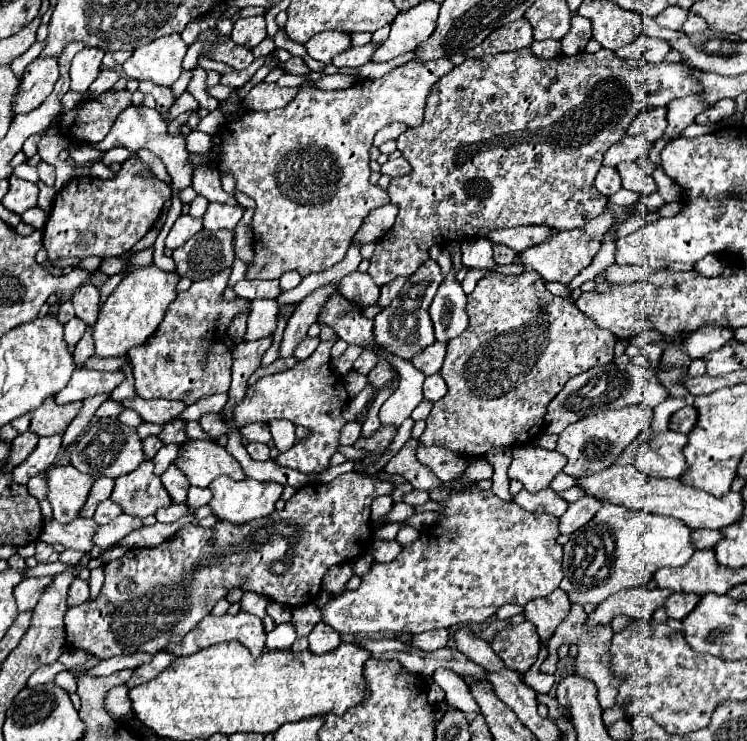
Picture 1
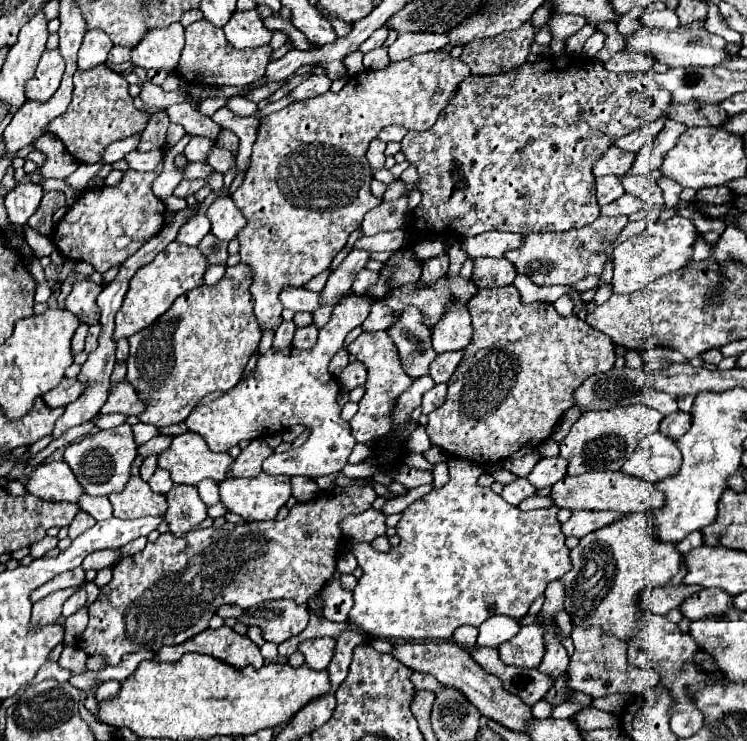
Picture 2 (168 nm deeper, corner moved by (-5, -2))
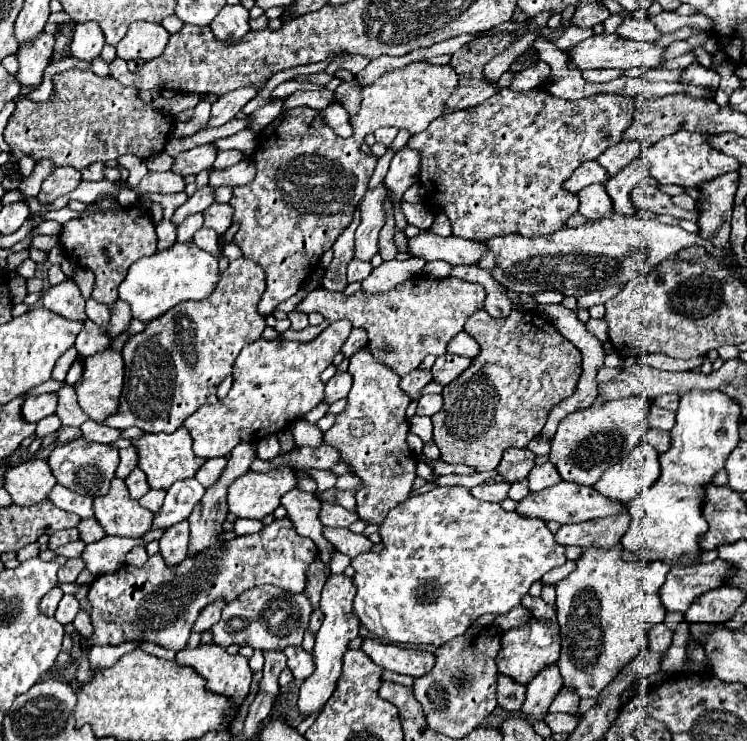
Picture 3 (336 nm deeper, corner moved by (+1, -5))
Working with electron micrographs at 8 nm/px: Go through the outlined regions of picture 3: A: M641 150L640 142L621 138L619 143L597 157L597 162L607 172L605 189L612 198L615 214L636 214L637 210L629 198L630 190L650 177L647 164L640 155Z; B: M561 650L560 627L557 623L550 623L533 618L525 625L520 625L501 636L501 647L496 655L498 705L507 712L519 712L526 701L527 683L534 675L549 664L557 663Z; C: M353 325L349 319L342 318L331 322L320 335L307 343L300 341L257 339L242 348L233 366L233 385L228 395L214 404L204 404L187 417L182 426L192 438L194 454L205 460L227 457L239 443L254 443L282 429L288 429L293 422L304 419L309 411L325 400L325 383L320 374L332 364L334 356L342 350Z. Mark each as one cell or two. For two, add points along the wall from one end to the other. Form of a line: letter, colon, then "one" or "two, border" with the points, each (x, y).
A: two, border (639, 155), (614, 175), (608, 177)
B: two, border (499, 673), (501, 672), (517, 682), (526, 684)
C: one

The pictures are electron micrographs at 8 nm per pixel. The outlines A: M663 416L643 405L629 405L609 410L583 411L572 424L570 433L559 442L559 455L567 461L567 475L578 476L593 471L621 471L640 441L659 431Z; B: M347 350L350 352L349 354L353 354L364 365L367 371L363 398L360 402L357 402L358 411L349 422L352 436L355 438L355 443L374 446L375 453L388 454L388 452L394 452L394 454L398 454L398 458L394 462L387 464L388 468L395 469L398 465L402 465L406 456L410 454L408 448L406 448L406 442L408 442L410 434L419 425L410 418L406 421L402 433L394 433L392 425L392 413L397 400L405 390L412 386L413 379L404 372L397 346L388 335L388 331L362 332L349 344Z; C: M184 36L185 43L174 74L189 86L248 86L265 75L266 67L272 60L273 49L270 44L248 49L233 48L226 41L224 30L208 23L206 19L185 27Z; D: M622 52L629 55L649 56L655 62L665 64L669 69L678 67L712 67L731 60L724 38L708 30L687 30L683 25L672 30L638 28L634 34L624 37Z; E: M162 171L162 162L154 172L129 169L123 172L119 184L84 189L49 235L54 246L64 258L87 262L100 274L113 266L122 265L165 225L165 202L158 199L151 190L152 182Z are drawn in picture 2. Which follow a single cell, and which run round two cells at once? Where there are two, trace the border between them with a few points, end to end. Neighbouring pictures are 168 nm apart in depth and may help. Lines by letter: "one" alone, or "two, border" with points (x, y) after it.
A: one
B: one
C: one
D: one
E: one

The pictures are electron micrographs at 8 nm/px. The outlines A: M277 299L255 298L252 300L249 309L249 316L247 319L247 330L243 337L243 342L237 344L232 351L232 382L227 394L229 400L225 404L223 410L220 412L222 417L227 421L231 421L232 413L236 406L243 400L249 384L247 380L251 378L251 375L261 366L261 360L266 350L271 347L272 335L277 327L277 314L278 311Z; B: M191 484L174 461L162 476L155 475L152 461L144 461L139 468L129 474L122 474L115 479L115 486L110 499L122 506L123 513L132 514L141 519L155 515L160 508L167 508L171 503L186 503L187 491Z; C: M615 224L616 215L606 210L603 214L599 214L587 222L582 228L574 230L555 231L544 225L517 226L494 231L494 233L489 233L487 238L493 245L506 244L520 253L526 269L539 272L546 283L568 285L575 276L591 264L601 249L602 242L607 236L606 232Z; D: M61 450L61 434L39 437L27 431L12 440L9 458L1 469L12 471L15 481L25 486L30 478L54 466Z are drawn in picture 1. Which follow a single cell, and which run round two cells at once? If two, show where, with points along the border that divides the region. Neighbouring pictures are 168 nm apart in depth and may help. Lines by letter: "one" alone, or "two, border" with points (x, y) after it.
A: two, border (271, 335), (262, 336), (258, 339), (254, 338), (251, 341), (243, 341)
B: two, border (160, 477), (162, 485), (172, 502)
C: two, border (556, 231), (547, 241), (531, 245), (520, 253)
D: two, border (40, 437), (32, 452), (12, 471)

